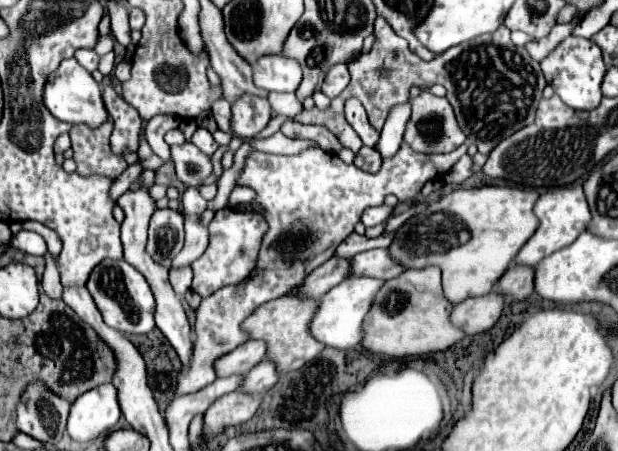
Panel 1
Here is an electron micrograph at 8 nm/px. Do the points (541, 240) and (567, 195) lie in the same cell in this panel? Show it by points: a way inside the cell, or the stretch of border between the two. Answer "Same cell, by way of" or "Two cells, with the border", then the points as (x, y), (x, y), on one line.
Same cell, by way of (543, 240)

